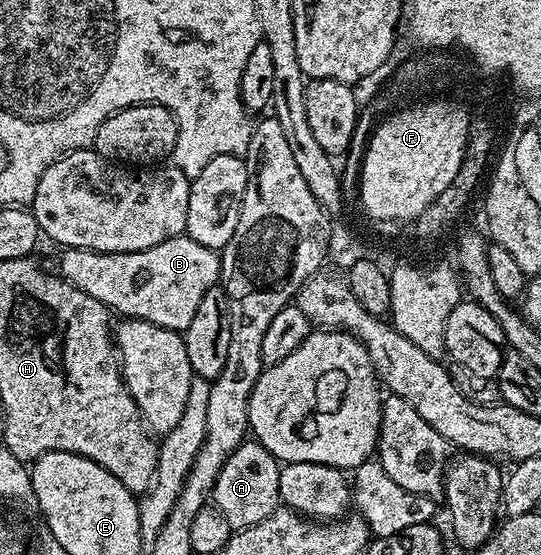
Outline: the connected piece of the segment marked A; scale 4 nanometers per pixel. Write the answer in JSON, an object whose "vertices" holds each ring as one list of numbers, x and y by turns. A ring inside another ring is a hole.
{"vertices":[[256,441,240,443,231,457,227,457,213,486,211,503,219,509,219,513,223,513,223,517,227,517,227,525,231,525,233,532,259,525,263,517,271,517,271,513,277,510,281,503,281,468,278,459,262,443]]}

